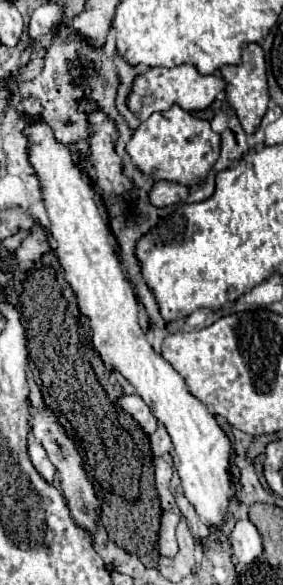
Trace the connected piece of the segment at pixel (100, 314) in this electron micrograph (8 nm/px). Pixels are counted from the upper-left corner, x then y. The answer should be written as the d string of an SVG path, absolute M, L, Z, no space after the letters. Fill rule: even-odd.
M35 97L21 99L17 105L25 121L25 135L29 137L29 163L39 177L43 203L49 215L49 229L57 241L57 259L65 269L65 279L77 295L79 311L89 319L93 347L109 369L119 371L149 405L153 417L167 427L175 447L175 469L183 481L183 491L189 503L197 509L201 521L217 527L227 513L233 499L233 483L229 479L231 443L207 411L203 401L197 401L185 379L153 351L139 321L139 305L133 287L123 275L117 261L117 247L111 241L109 221L101 217L95 207L95 189L87 175L79 169L73 153L55 135L51 125L41 121L43 105Z

